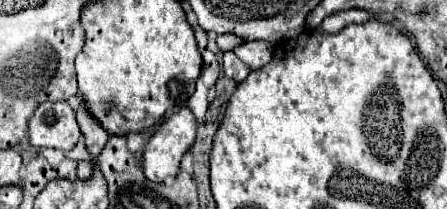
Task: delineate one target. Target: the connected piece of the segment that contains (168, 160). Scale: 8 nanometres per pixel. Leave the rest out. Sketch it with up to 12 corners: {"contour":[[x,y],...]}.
{"contour":[[188,108],[172,114],[142,152],[144,176],[174,178],[196,138]]}

